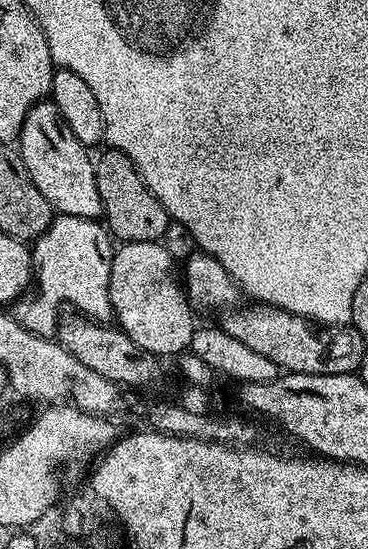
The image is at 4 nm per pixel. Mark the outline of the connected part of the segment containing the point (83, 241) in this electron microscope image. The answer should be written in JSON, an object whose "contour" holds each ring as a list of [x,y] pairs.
{"contour":[[[71,215],[54,218],[50,228],[32,243],[36,252],[32,279],[36,287],[38,283],[38,295],[31,297],[30,304],[20,314],[24,329],[36,335],[53,336],[63,314],[62,307],[66,306],[99,325],[110,323],[114,319],[110,300],[110,266],[115,252],[110,243],[111,236],[101,222]]]}

